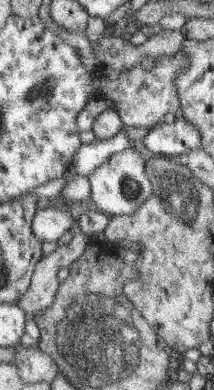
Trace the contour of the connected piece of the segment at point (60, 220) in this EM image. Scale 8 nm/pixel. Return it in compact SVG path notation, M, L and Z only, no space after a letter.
M67 203L67 207L51 207L38 210L33 219L32 229L42 242L56 242L64 231L73 226L79 206Z

